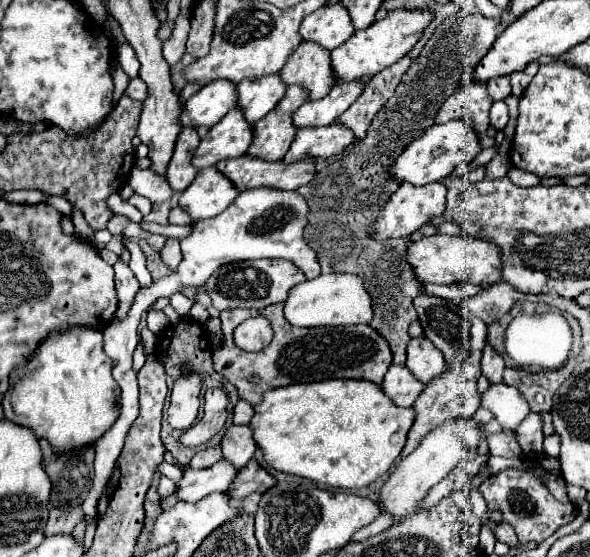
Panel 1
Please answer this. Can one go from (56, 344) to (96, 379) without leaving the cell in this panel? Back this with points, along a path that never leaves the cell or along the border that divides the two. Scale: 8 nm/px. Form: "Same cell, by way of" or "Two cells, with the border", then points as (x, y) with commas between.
Same cell, by way of (86, 383)

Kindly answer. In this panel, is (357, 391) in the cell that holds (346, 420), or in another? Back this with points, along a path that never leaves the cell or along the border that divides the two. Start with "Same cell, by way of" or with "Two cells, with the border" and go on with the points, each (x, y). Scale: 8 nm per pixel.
Same cell, by way of (351, 406)

